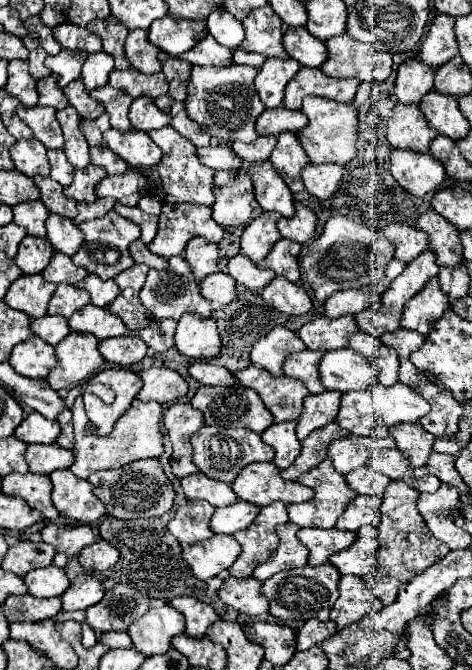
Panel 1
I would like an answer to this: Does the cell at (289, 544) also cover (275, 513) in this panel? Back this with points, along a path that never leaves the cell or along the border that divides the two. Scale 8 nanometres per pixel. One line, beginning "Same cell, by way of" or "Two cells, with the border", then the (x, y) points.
Two cells, with the border (252, 577), (255, 569), (260, 567), (260, 564), (266, 562), (268, 558), (271, 558), (279, 546), (279, 536), (276, 528), (280, 524), (289, 521)

